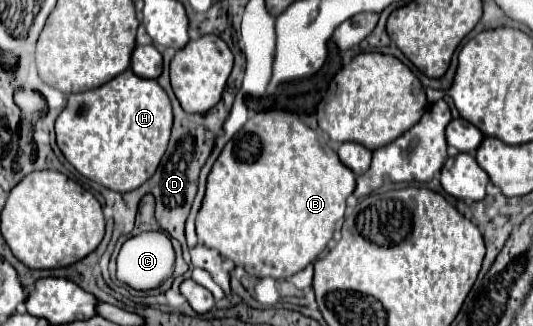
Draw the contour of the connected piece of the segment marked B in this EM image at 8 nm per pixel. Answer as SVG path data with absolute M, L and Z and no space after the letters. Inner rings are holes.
M251 110L249 120L225 144L223 152L219 154L217 162L213 164L213 168L211 168L211 172L207 176L205 198L203 198L201 210L197 212L197 238L207 248L217 250L221 256L235 262L235 266L241 266L249 276L257 276L257 278L267 278L267 276L271 276L271 278L289 278L289 276L297 274L299 270L303 270L307 264L311 264L317 258L317 254L321 250L325 250L325 246L333 238L337 220L341 220L343 214L345 214L345 200L353 190L355 190L355 174L349 174L349 170L345 170L345 166L341 166L337 154L327 146L327 142L323 138L319 138L319 134L315 130L305 126L295 114L283 112L283 110Z

